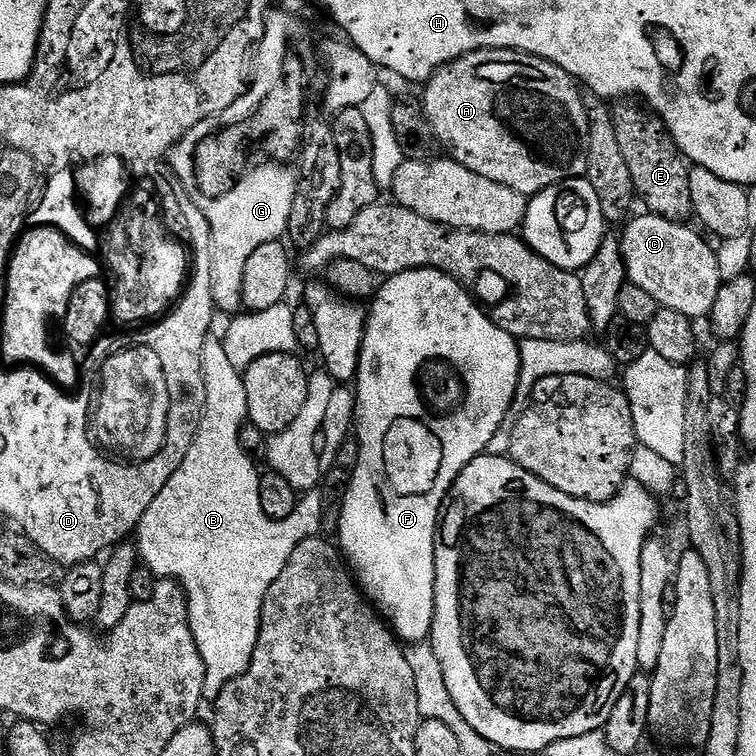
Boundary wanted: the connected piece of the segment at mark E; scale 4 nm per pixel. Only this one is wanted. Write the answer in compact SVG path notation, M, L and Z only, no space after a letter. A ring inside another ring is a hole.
M616 102L610 108L614 122L614 134L618 134L618 147L622 149L622 158L626 158L626 166L630 166L630 178L634 178L637 197L642 201L649 213L677 222L687 221L693 215L690 198L690 164L680 155L680 150L668 135L668 127L651 108L640 102Z

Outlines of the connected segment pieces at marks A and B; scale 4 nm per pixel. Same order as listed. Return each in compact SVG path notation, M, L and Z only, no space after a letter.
M479 48L477 52L467 52L465 56L450 61L443 68L437 68L433 72L431 80L427 81L423 88L424 117L430 122L441 149L451 159L466 166L466 170L474 170L474 174L482 174L482 178L490 178L490 182L502 182L502 186L510 186L510 190L518 190L518 194L529 198L539 197L540 193L548 191L550 186L560 184L563 180L575 180L587 173L589 105L584 104L585 93L582 91L581 85L572 79L569 72L562 70L554 62L531 56L525 52L515 52L512 48Z
M285 302L278 306L270 306L270 310L262 310L261 312L245 311L243 314L233 315L229 319L232 321L224 328L224 344L222 341L216 340L216 338L209 338L206 346L202 346L202 374L206 382L206 410L202 414L202 422L198 426L198 434L190 446L182 466L172 475L170 482L166 482L166 486L162 486L162 494L158 494L158 498L154 498L154 502L150 502L150 510L146 510L146 514L140 519L140 527L134 533L134 543L139 551L143 567L150 569L153 576L157 578L177 581L188 596L188 621L190 622L190 630L194 634L194 642L198 646L198 654L202 654L202 662L204 663L204 700L208 702L215 702L221 690L234 678L241 676L250 666L250 662L254 658L254 650L258 646L262 606L270 586L274 586L274 578L278 578L278 574L282 574L282 569L289 562L290 555L294 554L294 547L306 538L319 535L323 529L326 506L323 506L320 499L314 498L315 496L301 495L296 501L293 513L288 514L282 520L270 519L264 513L260 501L261 473L256 472L257 465L244 453L240 445L240 431L248 420L248 405L244 403L244 377L242 374L250 365L258 362L258 358L263 356L282 354L283 352L296 354L301 351L298 337L294 334L294 314L292 309L293 305Z

